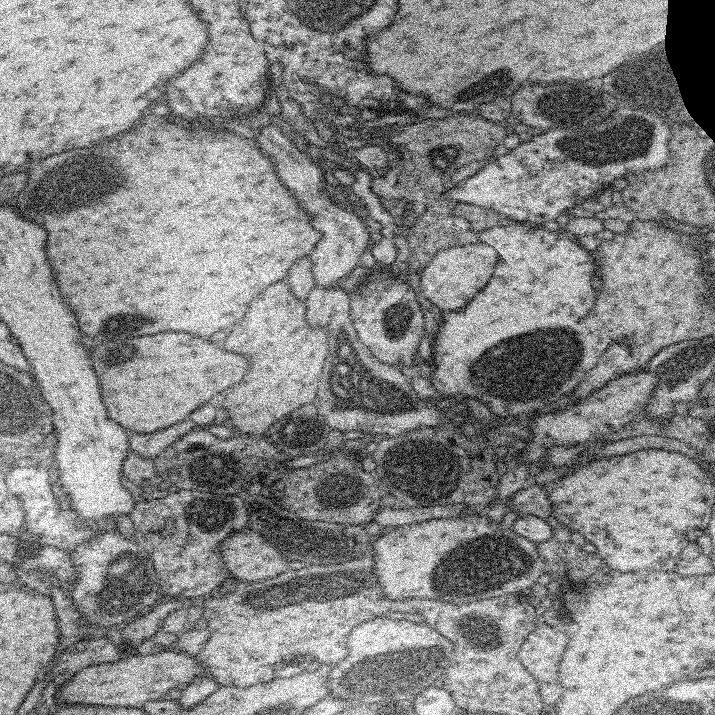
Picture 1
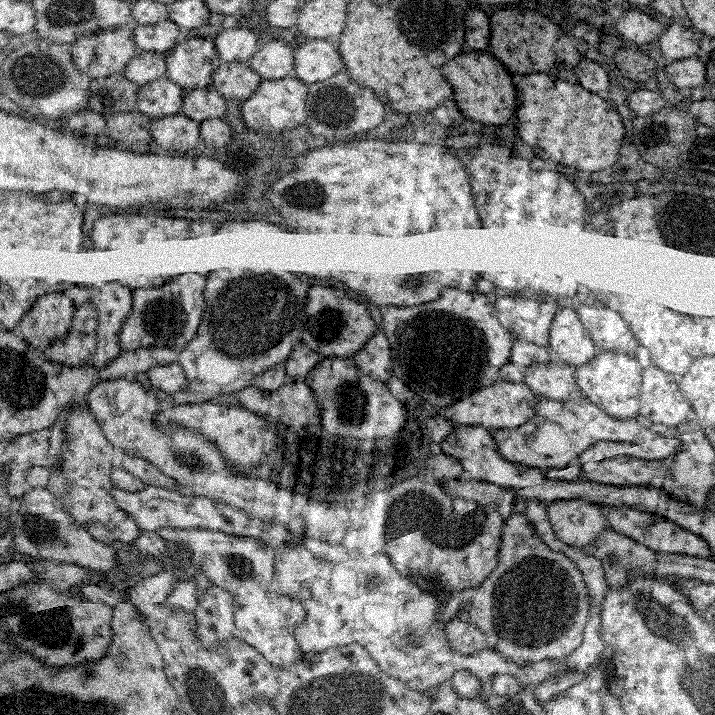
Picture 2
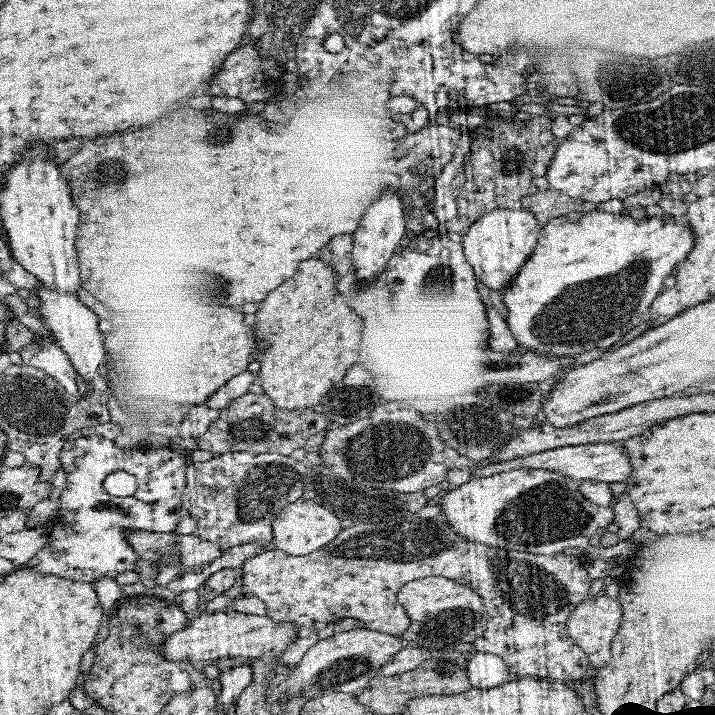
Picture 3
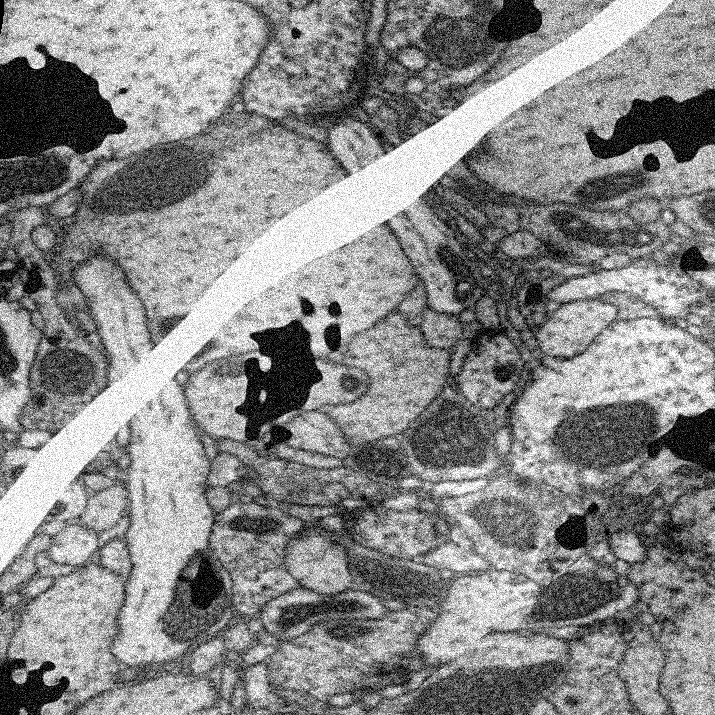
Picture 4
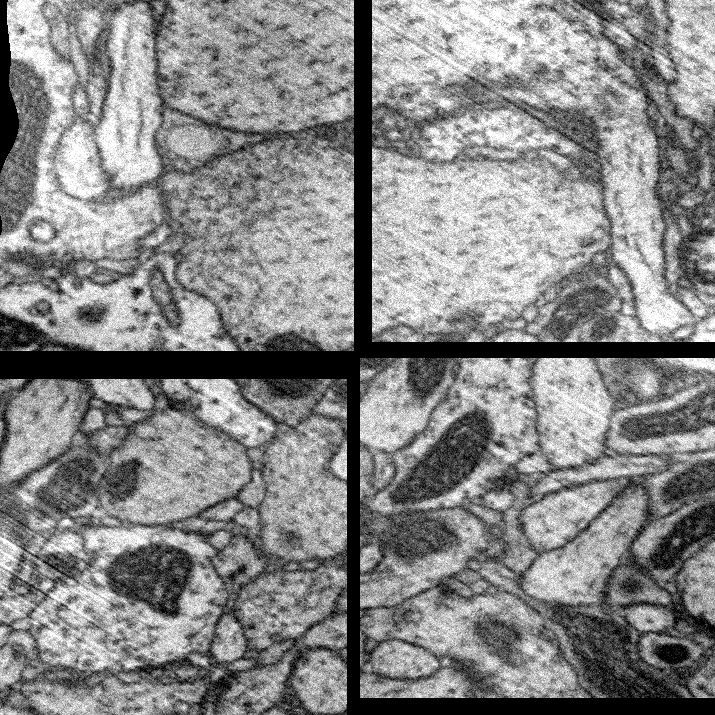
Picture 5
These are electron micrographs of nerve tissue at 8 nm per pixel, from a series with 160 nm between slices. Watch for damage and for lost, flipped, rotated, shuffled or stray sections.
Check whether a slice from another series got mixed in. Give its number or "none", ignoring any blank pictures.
2

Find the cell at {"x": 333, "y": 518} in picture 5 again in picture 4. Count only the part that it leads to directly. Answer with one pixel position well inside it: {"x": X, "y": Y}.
{"x": 408, "y": 373}

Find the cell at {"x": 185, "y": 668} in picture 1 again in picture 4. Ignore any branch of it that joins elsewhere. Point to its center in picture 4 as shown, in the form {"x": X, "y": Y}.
{"x": 119, "y": 712}

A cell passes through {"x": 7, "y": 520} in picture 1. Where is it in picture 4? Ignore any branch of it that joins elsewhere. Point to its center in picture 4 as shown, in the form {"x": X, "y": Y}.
{"x": 106, "y": 509}

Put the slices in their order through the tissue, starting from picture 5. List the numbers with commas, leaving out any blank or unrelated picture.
5, 3, 1, 4

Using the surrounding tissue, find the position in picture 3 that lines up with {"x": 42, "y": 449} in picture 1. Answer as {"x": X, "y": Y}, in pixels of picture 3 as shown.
{"x": 89, "y": 414}

